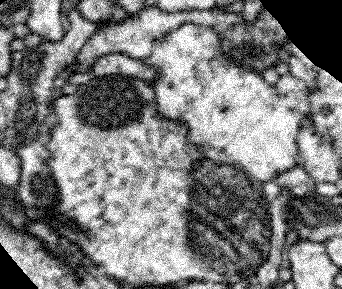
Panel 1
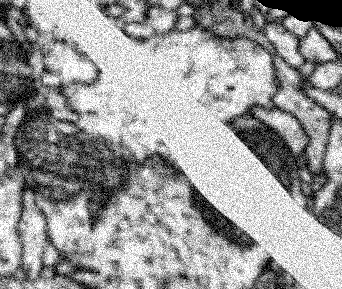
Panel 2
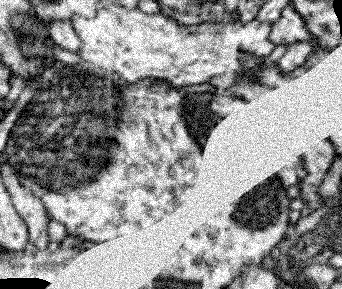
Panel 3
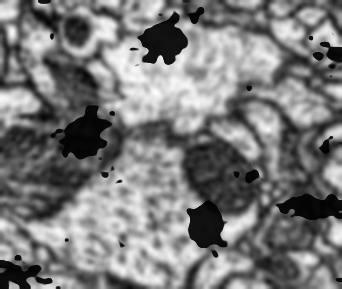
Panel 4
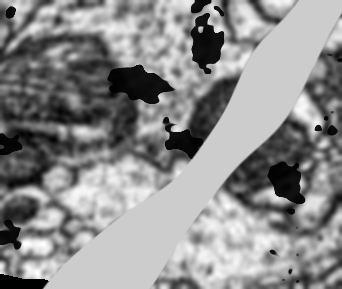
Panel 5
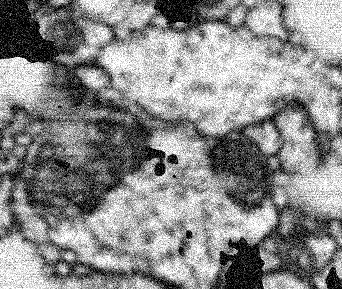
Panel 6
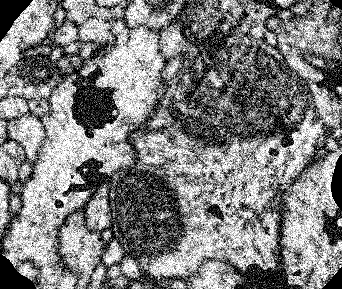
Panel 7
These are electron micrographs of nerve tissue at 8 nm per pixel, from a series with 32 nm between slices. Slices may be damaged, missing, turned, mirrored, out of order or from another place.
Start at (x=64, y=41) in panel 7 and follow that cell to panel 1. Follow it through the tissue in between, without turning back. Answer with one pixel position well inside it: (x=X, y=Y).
(x=298, y=69)

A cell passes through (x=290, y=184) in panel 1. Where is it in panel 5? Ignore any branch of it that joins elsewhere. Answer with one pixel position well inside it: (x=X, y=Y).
(x=53, y=179)

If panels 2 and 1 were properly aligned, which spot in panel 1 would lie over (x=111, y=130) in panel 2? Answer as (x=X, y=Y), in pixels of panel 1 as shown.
(x=240, y=150)

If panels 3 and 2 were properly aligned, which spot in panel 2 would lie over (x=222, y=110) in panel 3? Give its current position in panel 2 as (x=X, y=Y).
(x=276, y=125)

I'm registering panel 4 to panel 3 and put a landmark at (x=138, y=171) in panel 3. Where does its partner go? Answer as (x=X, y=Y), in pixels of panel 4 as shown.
(x=106, y=196)

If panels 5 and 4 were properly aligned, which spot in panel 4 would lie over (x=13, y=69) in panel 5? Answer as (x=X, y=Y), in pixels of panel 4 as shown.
(x=0, y=178)

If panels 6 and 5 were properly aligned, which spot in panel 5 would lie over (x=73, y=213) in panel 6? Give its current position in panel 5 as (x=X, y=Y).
(x=81, y=40)

